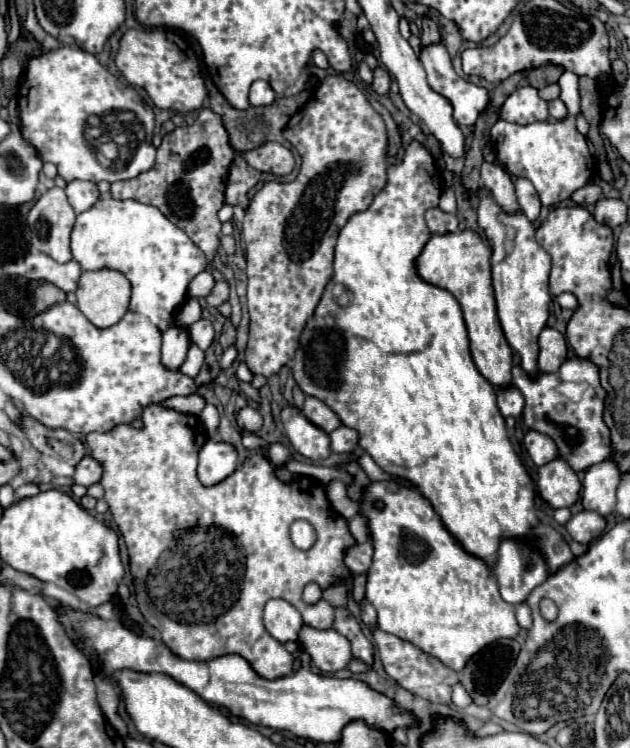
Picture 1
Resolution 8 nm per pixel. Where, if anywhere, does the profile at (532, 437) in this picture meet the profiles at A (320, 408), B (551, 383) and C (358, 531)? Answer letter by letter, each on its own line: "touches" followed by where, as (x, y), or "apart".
A: apart
B: touches (548, 436)
C: apart

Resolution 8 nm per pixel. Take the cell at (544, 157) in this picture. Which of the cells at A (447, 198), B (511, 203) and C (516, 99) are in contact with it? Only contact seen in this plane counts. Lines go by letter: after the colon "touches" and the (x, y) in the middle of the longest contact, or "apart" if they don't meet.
A: apart
B: touches (504, 167)
C: touches (524, 124)

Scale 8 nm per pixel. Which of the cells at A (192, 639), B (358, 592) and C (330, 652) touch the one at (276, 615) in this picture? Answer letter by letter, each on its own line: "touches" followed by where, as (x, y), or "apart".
A: touches (286, 602)
B: apart
C: touches (299, 632)

